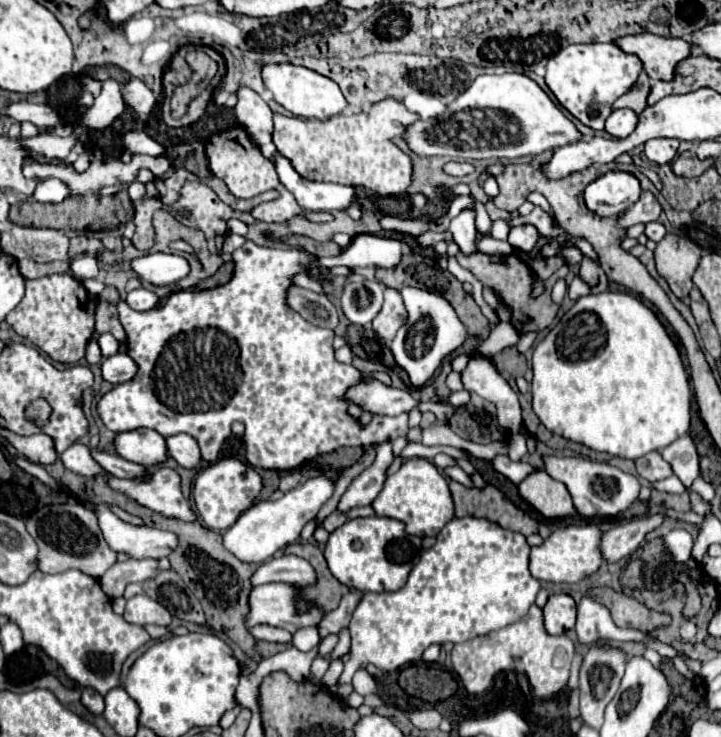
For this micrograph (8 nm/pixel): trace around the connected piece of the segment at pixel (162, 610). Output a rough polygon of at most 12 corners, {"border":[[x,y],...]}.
{"border":[[148,595],[128,599],[124,619],[134,625],[168,625],[166,607]]}

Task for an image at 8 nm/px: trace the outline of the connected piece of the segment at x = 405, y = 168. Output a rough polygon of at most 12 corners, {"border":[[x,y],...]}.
{"border":[[384,99],[316,119],[276,113],[272,141],[308,181],[398,195],[420,115]]}

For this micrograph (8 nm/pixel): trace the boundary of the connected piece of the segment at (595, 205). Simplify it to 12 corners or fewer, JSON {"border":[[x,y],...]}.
{"border":[[608,171],[584,189],[600,217],[626,211],[640,197],[630,173]]}

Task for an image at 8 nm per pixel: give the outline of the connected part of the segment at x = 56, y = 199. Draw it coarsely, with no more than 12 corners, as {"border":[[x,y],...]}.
{"border":[[48,179],[36,187],[32,199],[60,203],[72,195],[64,181]]}

